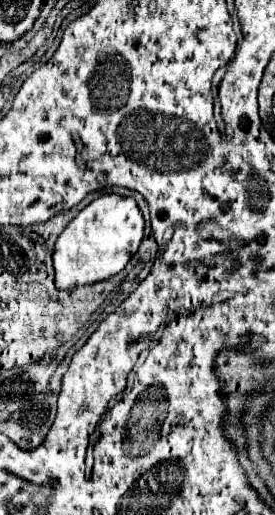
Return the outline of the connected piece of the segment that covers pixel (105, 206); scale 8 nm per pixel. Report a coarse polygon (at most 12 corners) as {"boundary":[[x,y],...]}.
{"boundary":[[106,193],[58,235],[54,283],[120,273],[144,237],[132,197]]}

